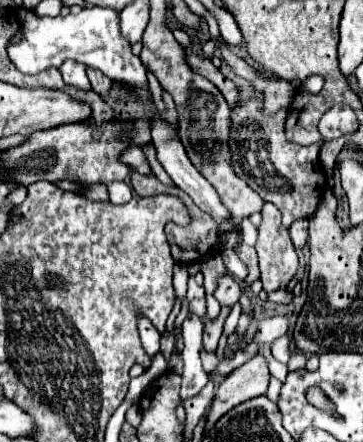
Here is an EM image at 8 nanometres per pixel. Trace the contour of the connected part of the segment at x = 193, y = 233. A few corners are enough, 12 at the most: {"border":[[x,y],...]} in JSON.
{"border":[[194,202],[192,222],[166,224],[174,260],[198,260],[218,248],[218,228]]}

